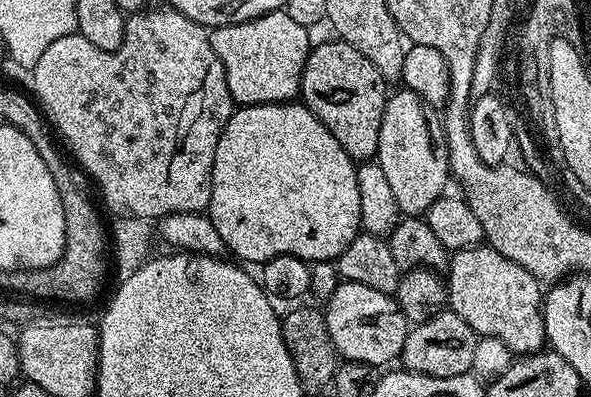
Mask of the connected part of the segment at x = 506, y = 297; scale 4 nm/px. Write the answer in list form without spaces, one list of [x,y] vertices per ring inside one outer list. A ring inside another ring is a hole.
[[[489,245],[466,247],[448,259],[448,307],[455,311],[479,337],[499,339],[515,356],[532,355],[547,342],[542,316],[543,284],[516,261],[508,261]]]

